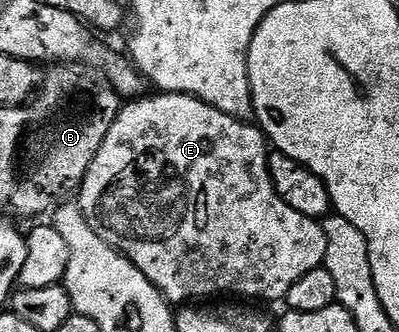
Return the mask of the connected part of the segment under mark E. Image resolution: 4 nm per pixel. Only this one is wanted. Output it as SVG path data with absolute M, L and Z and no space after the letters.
M154 92L151 98L147 96L139 97L137 100L130 100L123 105L122 111L118 114L118 119L112 124L112 128L108 132L108 136L104 136L104 144L100 144L100 152L96 152L96 156L92 160L92 164L88 168L88 172L84 176L80 187L80 205L82 207L82 215L88 220L88 224L92 228L92 232L96 232L96 236L100 236L100 240L104 240L114 250L124 255L125 258L136 268L140 268L140 272L144 272L144 276L148 276L148 280L158 289L171 304L190 304L195 300L210 300L213 294L243 294L246 298L259 298L262 302L274 302L285 299L288 288L292 288L292 284L296 284L296 280L300 280L300 276L306 276L308 272L315 270L317 266L323 265L326 260L326 233L322 230L322 222L309 218L308 216L300 216L300 212L296 212L296 208L288 208L288 204L284 204L284 200L280 200L280 196L276 192L276 188L272 184L272 176L270 175L270 155L271 147L268 145L268 139L257 125L250 122L242 122L238 118L228 116L228 112L220 112L220 108L212 108L212 104L208 104L204 100L194 98L190 94L163 94Z

